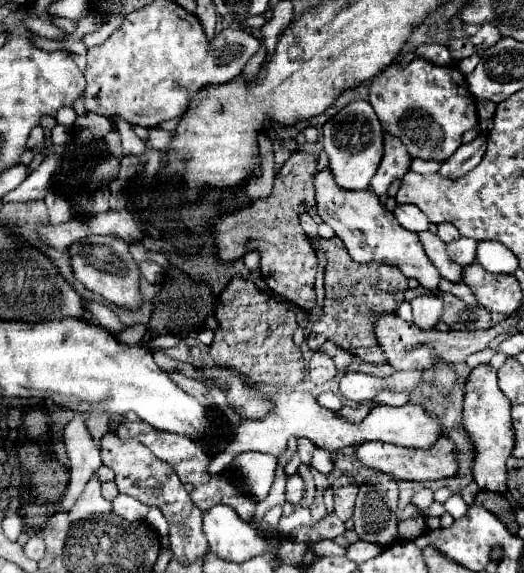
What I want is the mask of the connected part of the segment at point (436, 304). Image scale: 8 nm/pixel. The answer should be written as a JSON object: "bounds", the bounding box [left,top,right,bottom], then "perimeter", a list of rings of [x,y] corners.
{"bounds":[410,295,442,331],"perimeter":[[[420,295],[410,301],[414,309],[414,325],[422,331],[434,331],[442,315],[442,297],[440,295]]]}

